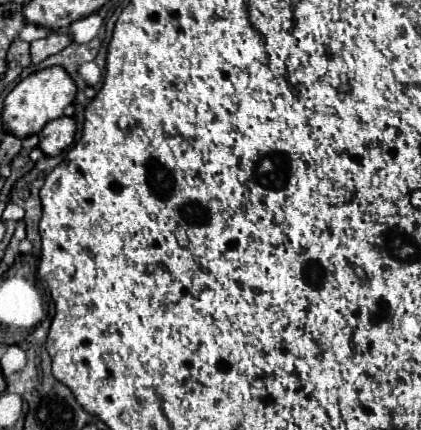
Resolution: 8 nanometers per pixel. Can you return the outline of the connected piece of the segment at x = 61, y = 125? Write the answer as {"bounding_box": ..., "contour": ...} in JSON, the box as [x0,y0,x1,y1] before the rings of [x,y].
{"bounding_box":[38,118,76,156],"contour":[[[56,118],[48,122],[38,134],[38,148],[44,152],[44,156],[58,156],[74,142],[74,132],[76,122],[72,118]]]}

